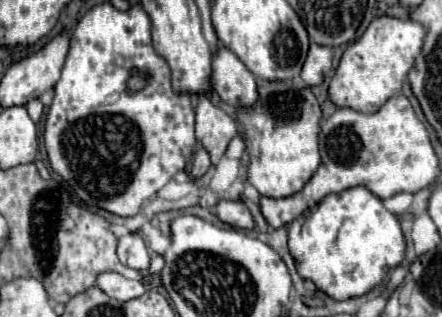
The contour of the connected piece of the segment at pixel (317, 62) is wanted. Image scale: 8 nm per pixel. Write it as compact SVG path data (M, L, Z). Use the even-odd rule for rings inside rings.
M311 43L307 61L303 65L301 77L307 85L319 85L325 77L325 73L331 69L331 61L333 61L333 49L325 47L325 45L315 45Z

